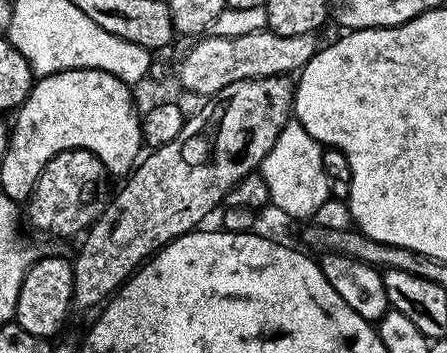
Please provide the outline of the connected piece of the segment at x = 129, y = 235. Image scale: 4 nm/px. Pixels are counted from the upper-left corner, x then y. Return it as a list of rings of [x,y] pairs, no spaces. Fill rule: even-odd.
[[[286,75],[233,81],[233,85],[225,85],[225,89],[210,96],[204,103],[207,104],[196,115],[188,114],[184,118],[181,133],[177,133],[169,145],[161,145],[147,153],[151,155],[142,156],[138,166],[126,176],[127,184],[112,199],[110,196],[106,200],[103,212],[82,236],[83,244],[79,247],[79,256],[73,259],[71,269],[71,305],[76,312],[106,304],[156,251],[177,237],[196,230],[202,224],[199,222],[226,200],[229,189],[233,189],[241,177],[252,174],[262,164],[269,149],[273,149],[281,129],[292,118],[295,88]]]

